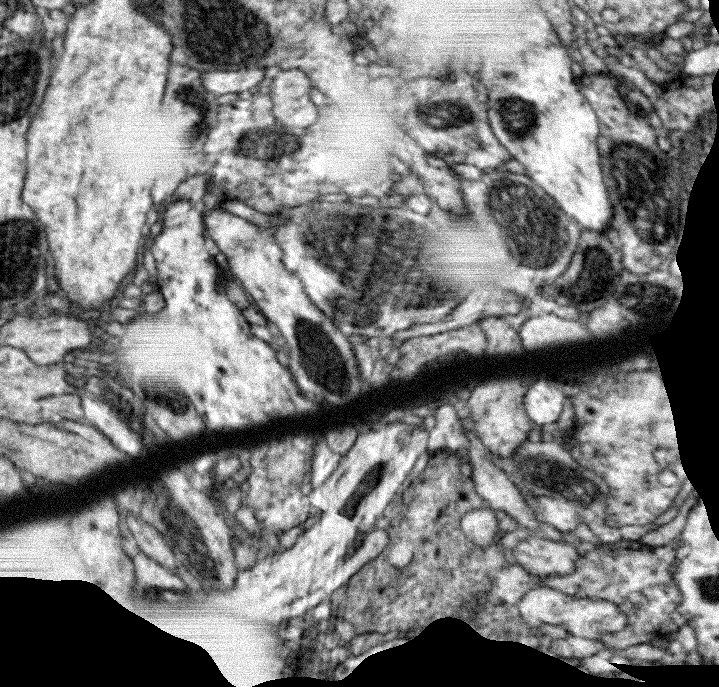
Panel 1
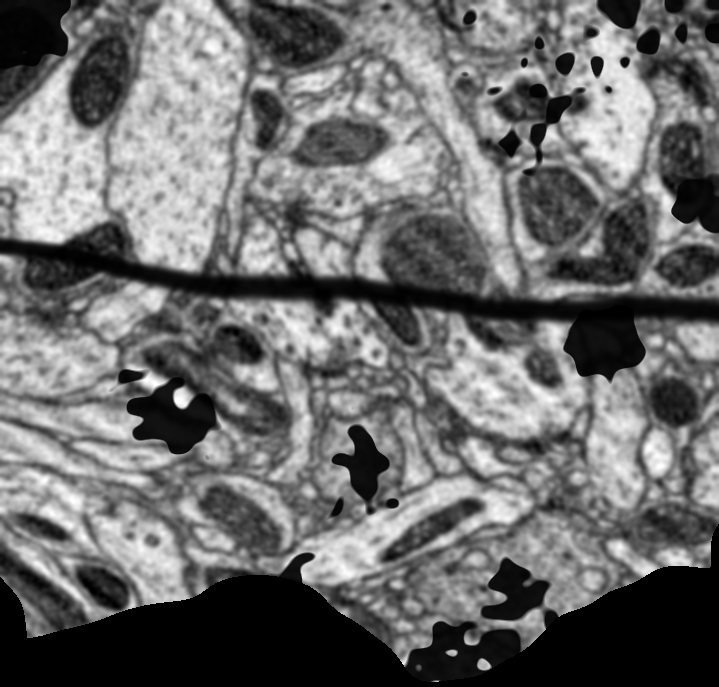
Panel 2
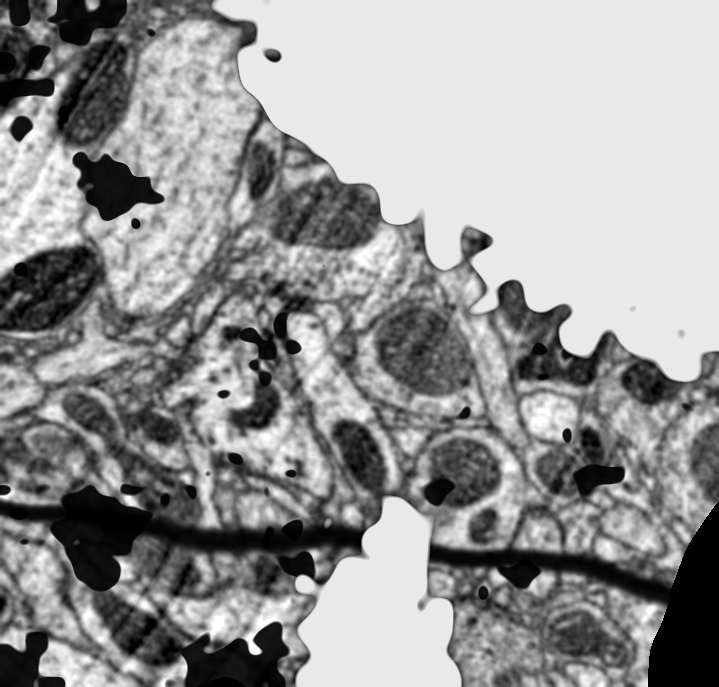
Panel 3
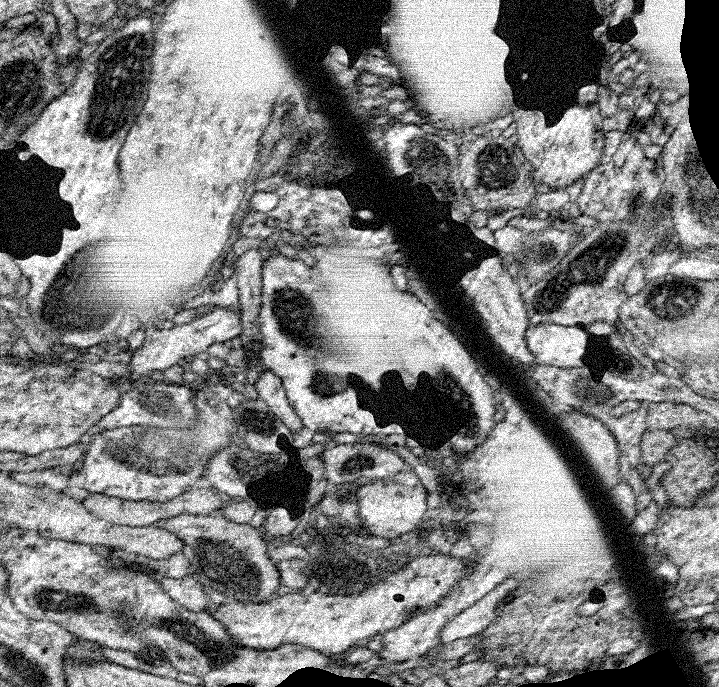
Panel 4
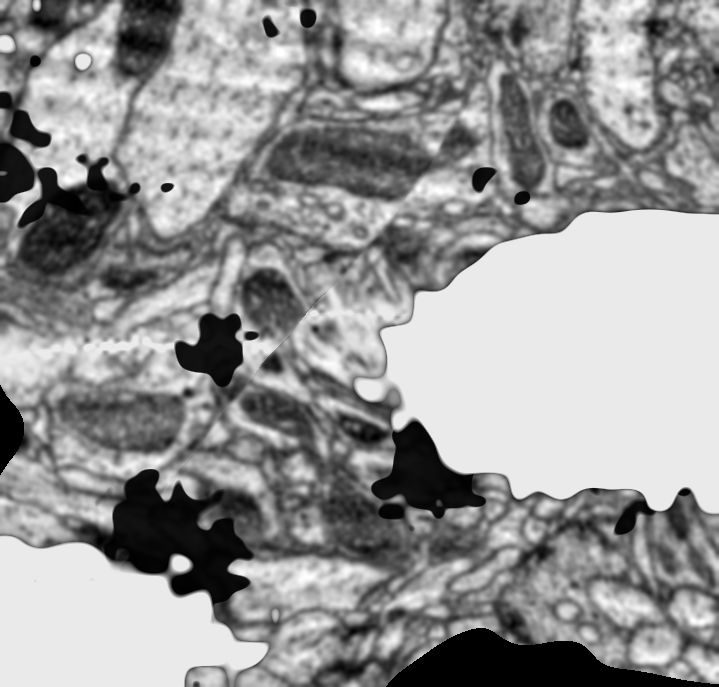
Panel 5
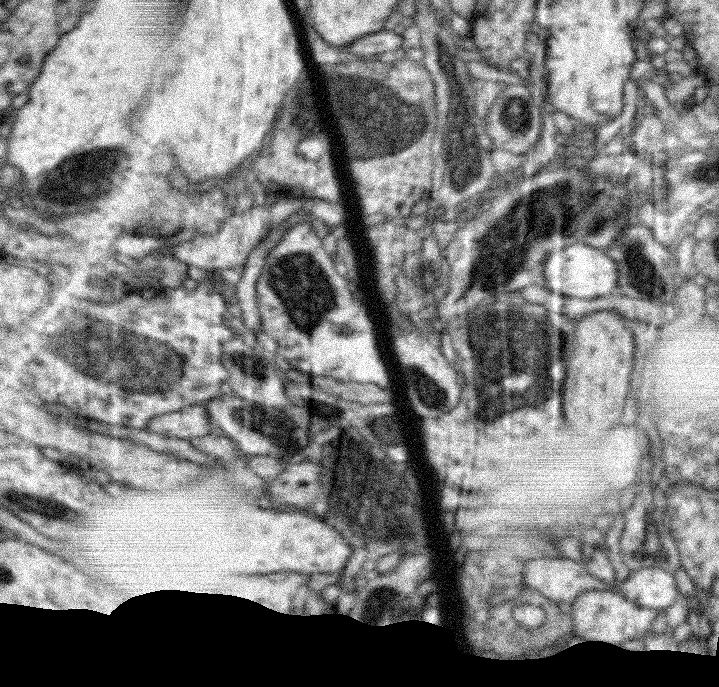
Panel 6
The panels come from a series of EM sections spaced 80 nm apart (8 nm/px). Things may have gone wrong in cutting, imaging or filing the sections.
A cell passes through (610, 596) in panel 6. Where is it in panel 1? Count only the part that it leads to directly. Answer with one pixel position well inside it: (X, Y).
(513, 583)

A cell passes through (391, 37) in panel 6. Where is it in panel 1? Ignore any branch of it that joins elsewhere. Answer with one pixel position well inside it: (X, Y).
(220, 83)

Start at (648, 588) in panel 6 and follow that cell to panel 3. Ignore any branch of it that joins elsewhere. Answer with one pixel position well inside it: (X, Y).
(591, 682)

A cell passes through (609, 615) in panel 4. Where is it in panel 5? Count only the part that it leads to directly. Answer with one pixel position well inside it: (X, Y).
(528, 611)

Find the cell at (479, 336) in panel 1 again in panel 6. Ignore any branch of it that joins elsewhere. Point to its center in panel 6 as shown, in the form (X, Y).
(510, 419)

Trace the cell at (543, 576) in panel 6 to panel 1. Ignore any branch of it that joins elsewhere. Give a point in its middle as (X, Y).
(540, 558)

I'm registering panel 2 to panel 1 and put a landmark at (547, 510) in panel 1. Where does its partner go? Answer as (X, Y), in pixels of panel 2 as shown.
(662, 558)

